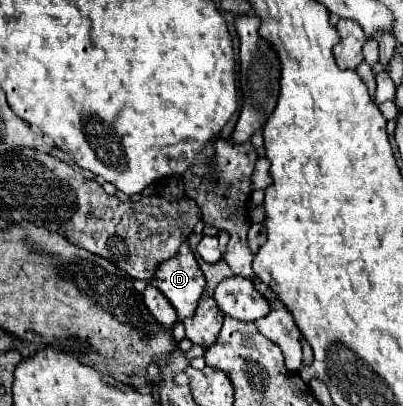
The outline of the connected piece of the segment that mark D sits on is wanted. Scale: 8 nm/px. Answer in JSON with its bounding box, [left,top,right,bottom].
[153,241,205,321]

